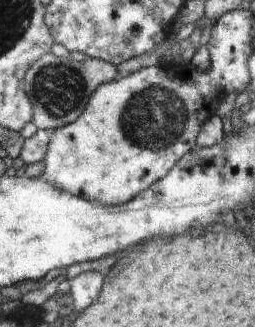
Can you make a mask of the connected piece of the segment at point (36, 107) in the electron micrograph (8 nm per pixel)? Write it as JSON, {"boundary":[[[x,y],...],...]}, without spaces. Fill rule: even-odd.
{"boundary":[[[49,52],[41,63],[37,63],[37,67],[33,67],[33,71],[29,71],[29,83],[24,83],[24,87],[29,87],[29,95],[33,95],[33,123],[38,130],[53,131],[75,122],[87,109],[93,93],[115,77],[117,67],[105,60],[87,56],[76,61],[69,55],[59,57]]]}

